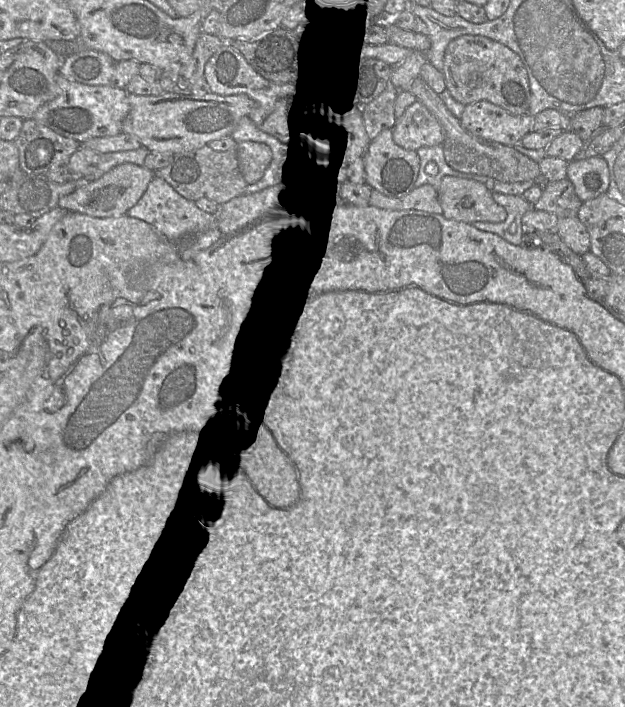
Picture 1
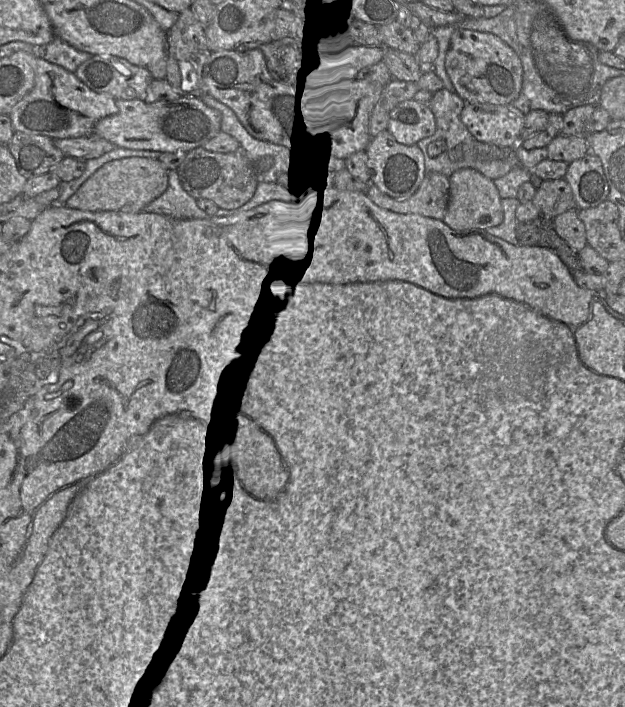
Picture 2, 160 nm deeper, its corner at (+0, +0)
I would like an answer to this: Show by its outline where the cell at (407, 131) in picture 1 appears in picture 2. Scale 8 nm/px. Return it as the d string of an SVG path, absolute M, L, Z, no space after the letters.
M411 99L391 110L387 130L399 143L415 145L435 133L436 119L428 104Z

